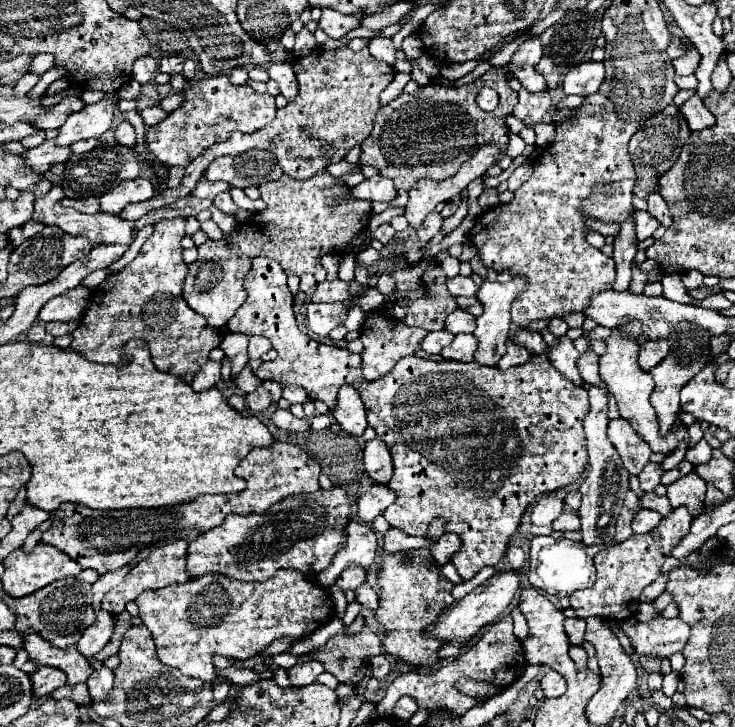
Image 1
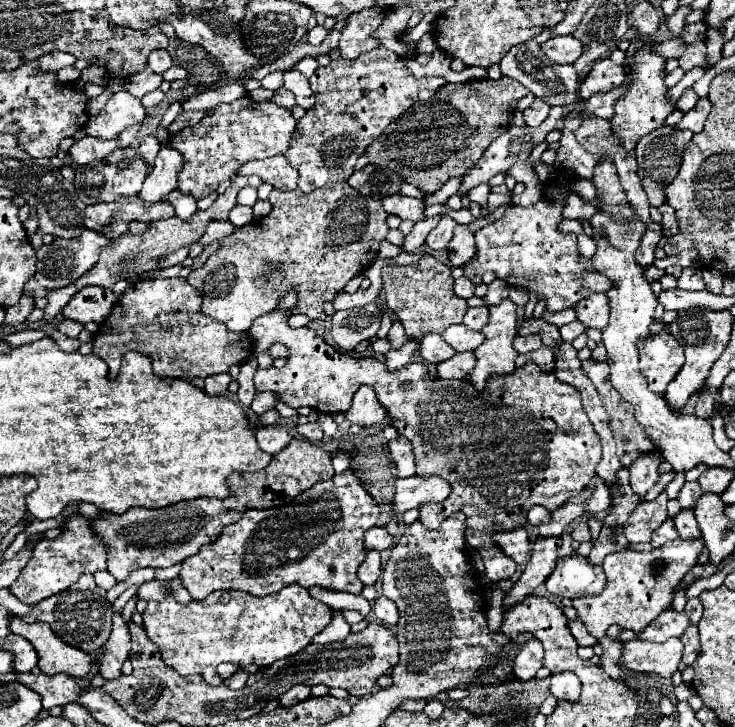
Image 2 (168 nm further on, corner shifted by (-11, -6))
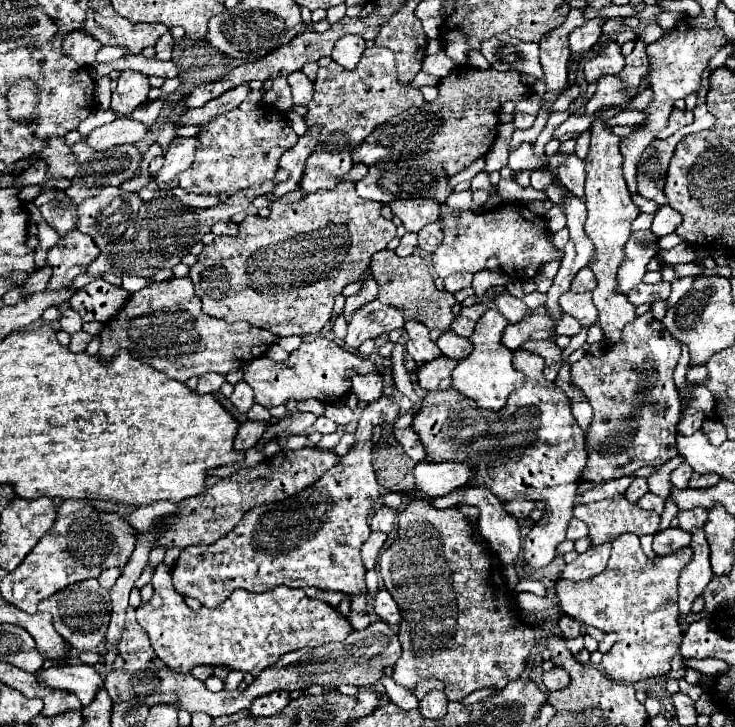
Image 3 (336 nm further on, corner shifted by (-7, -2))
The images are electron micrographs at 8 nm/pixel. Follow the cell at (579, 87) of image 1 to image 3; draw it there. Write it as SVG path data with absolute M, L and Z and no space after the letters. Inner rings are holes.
M608 41L596 57L584 63L584 75L586 81L592 83L604 75L618 75L622 67L624 67L624 55L620 51L620 45L616 41Z

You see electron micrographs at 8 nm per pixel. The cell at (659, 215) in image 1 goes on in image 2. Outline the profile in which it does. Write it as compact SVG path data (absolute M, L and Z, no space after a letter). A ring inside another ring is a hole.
M664 203L664 205L658 207L658 211L662 213L662 231L664 231L664 235L672 237L678 231L678 219L676 219L674 209L668 203Z

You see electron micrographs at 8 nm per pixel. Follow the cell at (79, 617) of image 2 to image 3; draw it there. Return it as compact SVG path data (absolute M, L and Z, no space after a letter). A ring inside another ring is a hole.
M86 579L76 585L70 585L62 589L60 593L54 593L52 597L44 599L38 605L38 611L48 611L54 617L54 629L78 651L92 651L96 649L108 631L110 623L110 595L106 589L100 587L96 579Z

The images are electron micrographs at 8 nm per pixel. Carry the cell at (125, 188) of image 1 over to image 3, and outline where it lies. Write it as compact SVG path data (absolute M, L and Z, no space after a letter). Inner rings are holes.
M174 137L174 141L168 147L166 163L164 167L154 175L154 181L158 183L170 183L178 177L178 173L182 173L184 169L188 169L194 161L194 153L198 147L198 139L196 137Z

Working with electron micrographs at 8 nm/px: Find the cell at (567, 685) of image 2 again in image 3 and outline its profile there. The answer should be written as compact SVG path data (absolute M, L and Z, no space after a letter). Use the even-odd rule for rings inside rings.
M554 667L550 671L544 671L542 675L542 683L546 685L548 691L556 691L556 689L564 689L564 685L568 683L568 673L562 667Z

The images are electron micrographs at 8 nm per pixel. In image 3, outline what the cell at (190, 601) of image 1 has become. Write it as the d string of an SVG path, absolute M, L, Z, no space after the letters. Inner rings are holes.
M160 563L152 577L154 595L136 609L138 623L150 635L156 655L174 671L192 671L196 665L228 667L258 677L284 653L302 647L320 647L328 641L344 641L354 627L332 605L310 599L302 589L280 587L272 593L236 591L216 609L190 609L172 587L170 567Z

